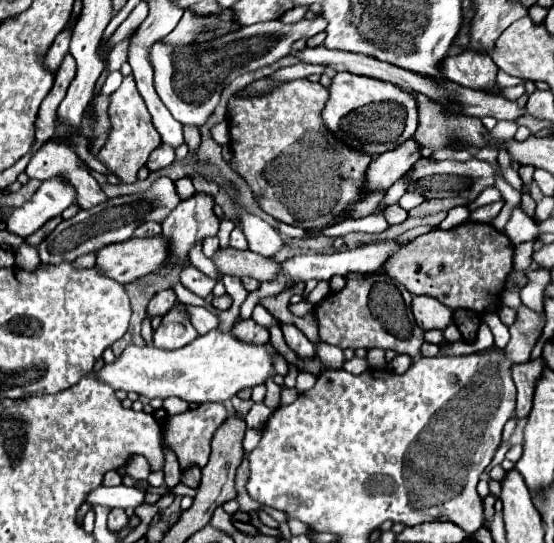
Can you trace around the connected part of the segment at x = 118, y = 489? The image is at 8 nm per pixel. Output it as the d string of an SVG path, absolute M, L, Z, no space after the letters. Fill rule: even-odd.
M98 486L96 490L92 490L86 498L88 504L96 506L96 504L106 504L110 508L136 508L140 504L144 504L144 490L138 488L126 488L126 486L114 486L114 488L106 488L106 486Z

